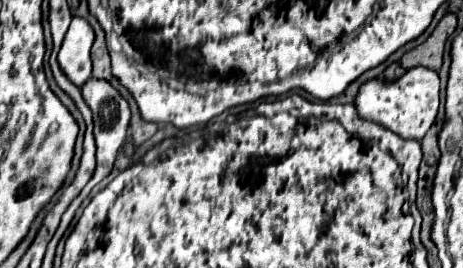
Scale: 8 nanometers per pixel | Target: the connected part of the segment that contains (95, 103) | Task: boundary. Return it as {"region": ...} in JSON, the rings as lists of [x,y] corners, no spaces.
{"region":[[[90,77],[88,83],[82,85],[82,95],[84,95],[84,101],[88,103],[88,107],[92,109],[94,113],[94,139],[96,139],[96,171],[92,175],[92,179],[88,181],[88,185],[84,187],[84,191],[74,199],[74,203],[68,207],[68,211],[64,213],[62,221],[72,221],[76,209],[80,207],[80,203],[86,199],[86,195],[92,191],[94,185],[98,185],[110,171],[112,171],[112,165],[114,165],[114,159],[118,155],[118,149],[124,145],[126,137],[128,137],[128,123],[130,123],[130,107],[128,107],[128,101],[106,81],[106,79],[96,79],[96,77]]]}

